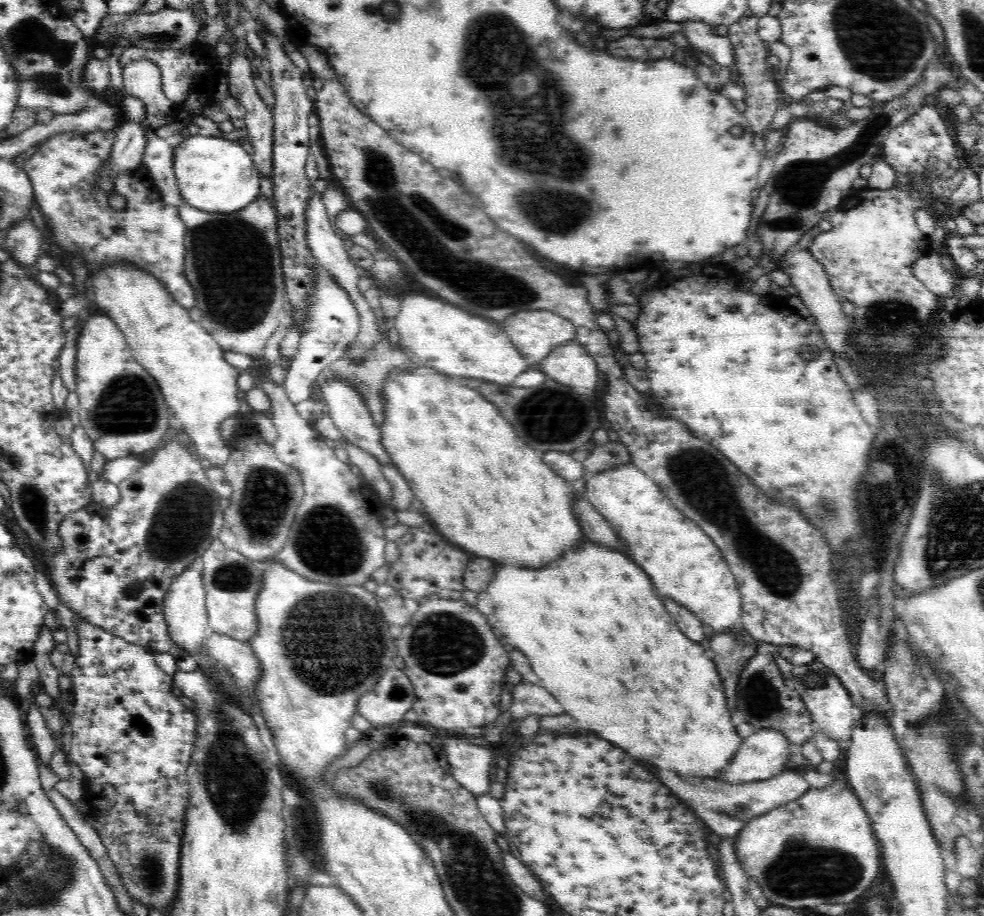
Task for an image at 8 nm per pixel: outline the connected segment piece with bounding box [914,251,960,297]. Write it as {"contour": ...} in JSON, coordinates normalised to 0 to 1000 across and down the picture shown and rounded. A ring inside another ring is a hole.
{"contour":[[[945,275],[943,279],[934,282],[929,290],[930,302],[935,305],[945,318],[952,323],[967,324],[968,317],[976,307],[972,302],[972,295],[959,294],[959,286],[951,275]]]}

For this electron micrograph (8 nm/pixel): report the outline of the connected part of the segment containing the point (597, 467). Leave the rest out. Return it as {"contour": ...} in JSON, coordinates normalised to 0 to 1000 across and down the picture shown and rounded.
{"contour":[[[616,483],[614,487],[599,489],[599,498],[592,504],[596,520],[625,512],[629,508],[643,508],[641,496],[630,483]]]}

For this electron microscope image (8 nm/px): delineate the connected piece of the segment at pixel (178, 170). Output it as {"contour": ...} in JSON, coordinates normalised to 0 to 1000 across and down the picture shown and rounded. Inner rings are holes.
{"contour":[[[195,147],[180,155],[176,164],[176,187],[186,218],[193,225],[216,233],[246,229],[266,211],[267,199],[256,170],[246,158],[228,148]]]}

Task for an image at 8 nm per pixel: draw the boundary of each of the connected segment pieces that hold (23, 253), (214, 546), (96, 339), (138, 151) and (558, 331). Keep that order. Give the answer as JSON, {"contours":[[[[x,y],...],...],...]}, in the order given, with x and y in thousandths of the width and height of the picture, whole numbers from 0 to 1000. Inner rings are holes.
{"contours":[[[[33,240],[20,241],[7,251],[3,270],[22,293],[30,294],[44,275],[43,253]]],[[[223,587],[215,591],[204,611],[212,691],[226,692],[252,702],[256,694],[262,692],[260,653],[266,644],[266,612],[256,611],[241,600],[231,599]]],[[[91,345],[81,360],[77,376],[77,421],[81,441],[77,449],[82,456],[81,466],[93,479],[98,493],[108,502],[140,499],[149,491],[159,490],[161,483],[176,465],[171,443],[159,414],[140,395],[120,355],[110,345]]],[[[125,132],[120,138],[116,166],[113,167],[114,188],[133,187],[143,179],[148,162],[148,143],[144,134]]],[[[529,338],[508,354],[528,386],[549,395],[562,379],[587,370],[584,353],[560,338]]]]}

